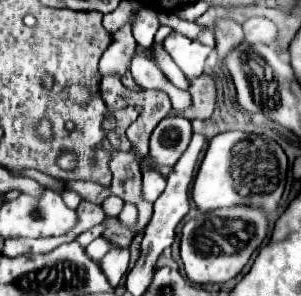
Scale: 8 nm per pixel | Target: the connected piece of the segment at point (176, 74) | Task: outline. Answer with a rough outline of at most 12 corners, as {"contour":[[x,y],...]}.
{"contour":[[153,44],[158,67],[176,87],[189,83],[163,44]]}

